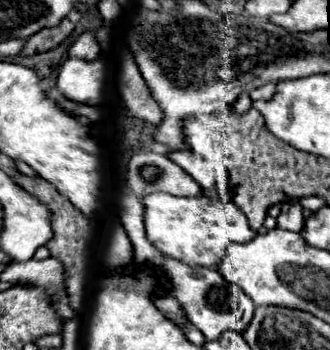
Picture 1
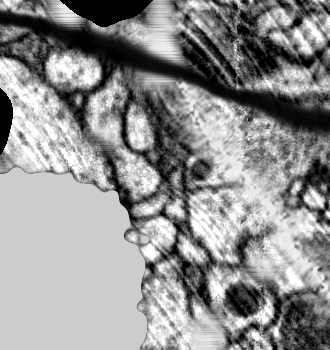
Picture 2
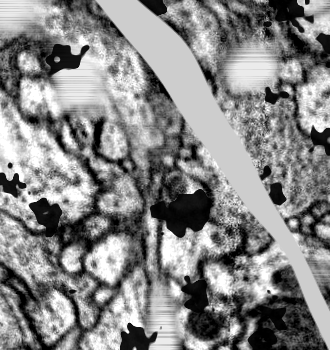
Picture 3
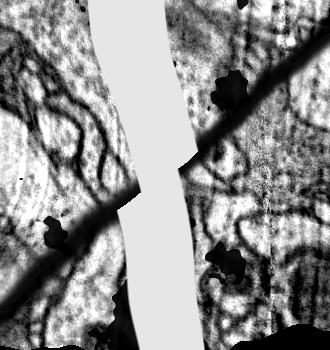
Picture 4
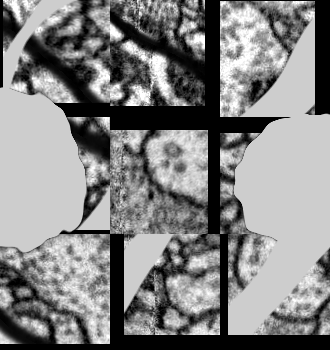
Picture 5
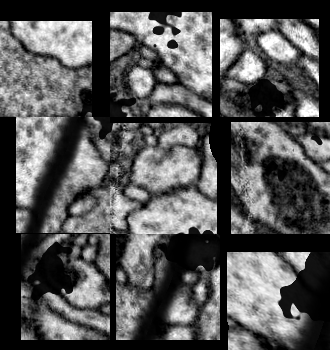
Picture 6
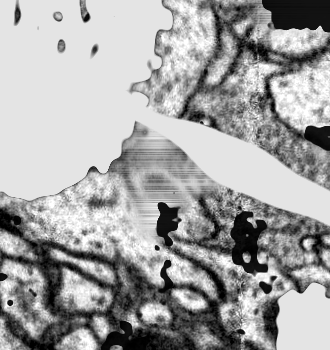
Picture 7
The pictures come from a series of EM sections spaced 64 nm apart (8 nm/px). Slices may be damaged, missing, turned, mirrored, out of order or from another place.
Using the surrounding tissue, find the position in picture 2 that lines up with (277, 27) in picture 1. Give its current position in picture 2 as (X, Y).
(281, 39)

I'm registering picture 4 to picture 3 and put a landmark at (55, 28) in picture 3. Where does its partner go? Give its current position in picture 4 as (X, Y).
(49, 40)

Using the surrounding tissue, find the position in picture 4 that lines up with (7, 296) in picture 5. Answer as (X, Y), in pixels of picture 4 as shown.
(34, 89)

